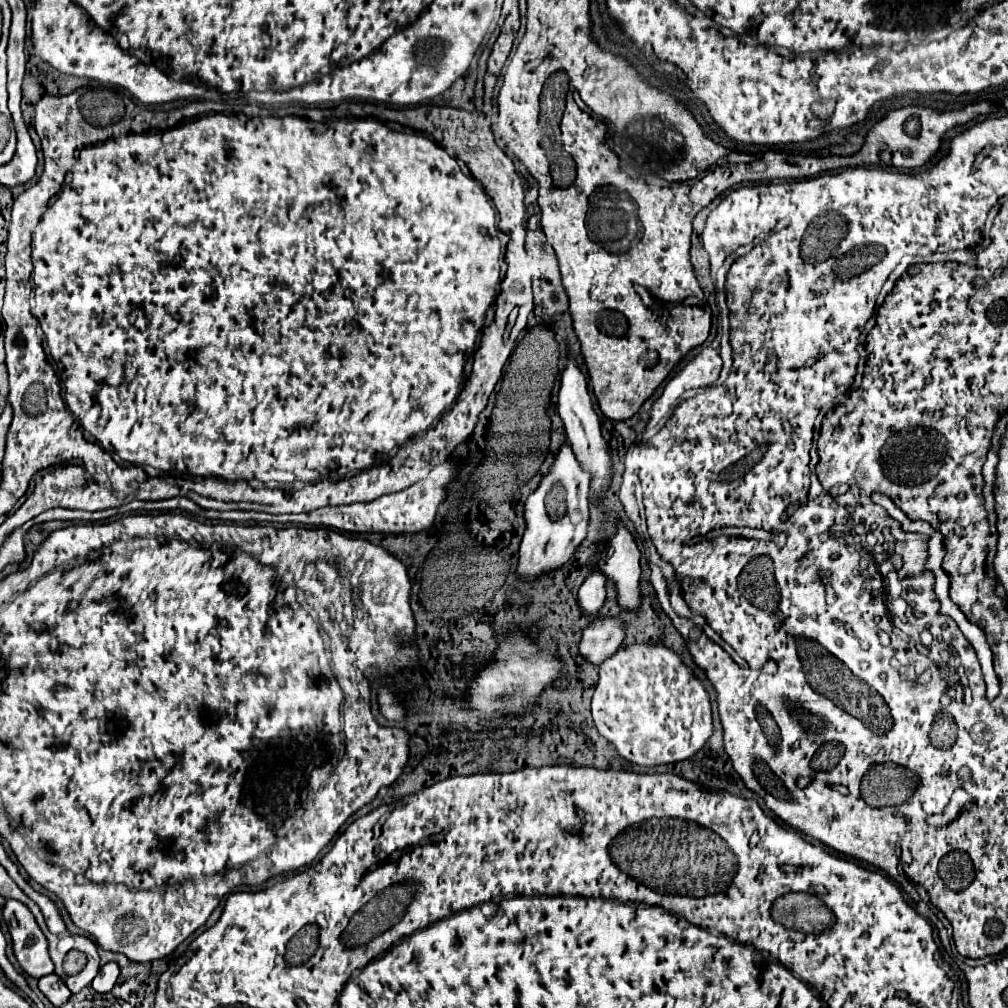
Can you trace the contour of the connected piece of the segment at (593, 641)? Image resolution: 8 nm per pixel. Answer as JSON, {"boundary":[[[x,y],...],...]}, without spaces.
{"boundary":[[[604,617],[594,619],[582,635],[580,653],[594,665],[600,665],[608,657],[612,657],[624,641],[624,627],[622,619],[618,617]]]}

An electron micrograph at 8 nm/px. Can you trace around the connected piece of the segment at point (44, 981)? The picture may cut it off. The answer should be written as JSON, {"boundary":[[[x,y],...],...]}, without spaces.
{"boundary":[[[46,975],[46,977],[38,979],[38,987],[54,1007],[64,1005],[72,995],[70,989],[66,987],[66,983],[58,975]]]}

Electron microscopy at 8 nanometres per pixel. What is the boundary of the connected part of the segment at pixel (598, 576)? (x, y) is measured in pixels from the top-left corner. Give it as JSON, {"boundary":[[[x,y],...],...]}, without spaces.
{"boundary":[[[594,569],[582,581],[582,585],[578,589],[578,603],[584,613],[596,615],[602,609],[604,597],[606,597],[606,581],[608,581],[608,577],[598,569]]]}

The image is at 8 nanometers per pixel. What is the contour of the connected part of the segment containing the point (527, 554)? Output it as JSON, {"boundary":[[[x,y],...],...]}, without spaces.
{"boundary":[[[564,441],[556,453],[548,477],[542,477],[538,489],[524,503],[526,531],[520,543],[520,563],[518,563],[520,577],[534,581],[534,577],[538,579],[546,571],[552,571],[572,559],[576,547],[586,537],[588,491],[590,491],[590,473],[582,469],[580,461],[576,461],[574,457],[570,443]]]}

